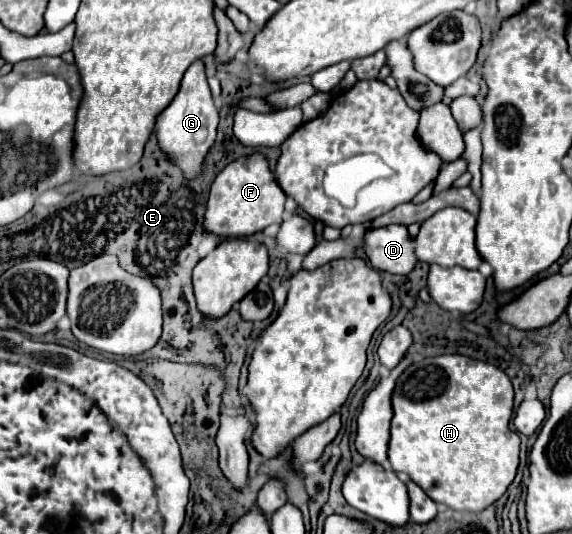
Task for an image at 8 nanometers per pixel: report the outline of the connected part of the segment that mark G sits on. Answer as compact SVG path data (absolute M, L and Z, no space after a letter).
M197 59L185 71L179 93L167 105L167 109L159 113L157 125L155 125L159 147L183 169L187 179L195 177L201 171L203 159L205 159L207 151L211 149L211 145L215 141L217 123L219 123L219 111L217 111L217 105L215 105L215 101L211 97L209 85L207 85L205 63L203 63L203 59Z

